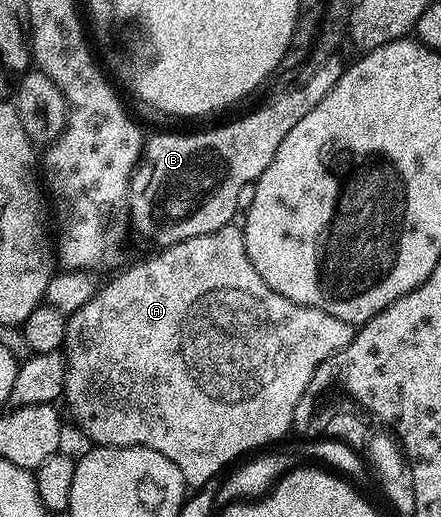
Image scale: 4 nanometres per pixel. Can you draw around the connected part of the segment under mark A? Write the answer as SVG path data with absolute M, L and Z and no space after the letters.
M227 226L212 234L200 234L196 238L188 238L179 244L171 244L168 248L155 251L155 256L132 265L127 272L120 273L103 288L101 285L93 298L84 302L84 306L73 312L66 322L66 377L62 396L70 407L70 416L78 423L79 430L94 446L151 448L156 450L156 454L164 454L164 458L175 464L176 470L184 474L187 485L194 490L201 488L204 482L215 479L221 468L229 469L238 460L237 456L245 457L254 452L253 448L265 449L262 448L265 444L280 439L286 431L290 432L294 427L296 402L300 402L304 390L308 390L308 382L312 382L316 366L320 366L320 362L324 362L329 356L335 356L341 348L348 346L356 331L355 325L340 318L332 318L332 314L324 314L324 310L300 306L284 298L284 294L276 294L276 290L272 290L268 282L264 282L264 278L256 274L256 266L252 266L252 258L248 258L242 228L234 227Z

